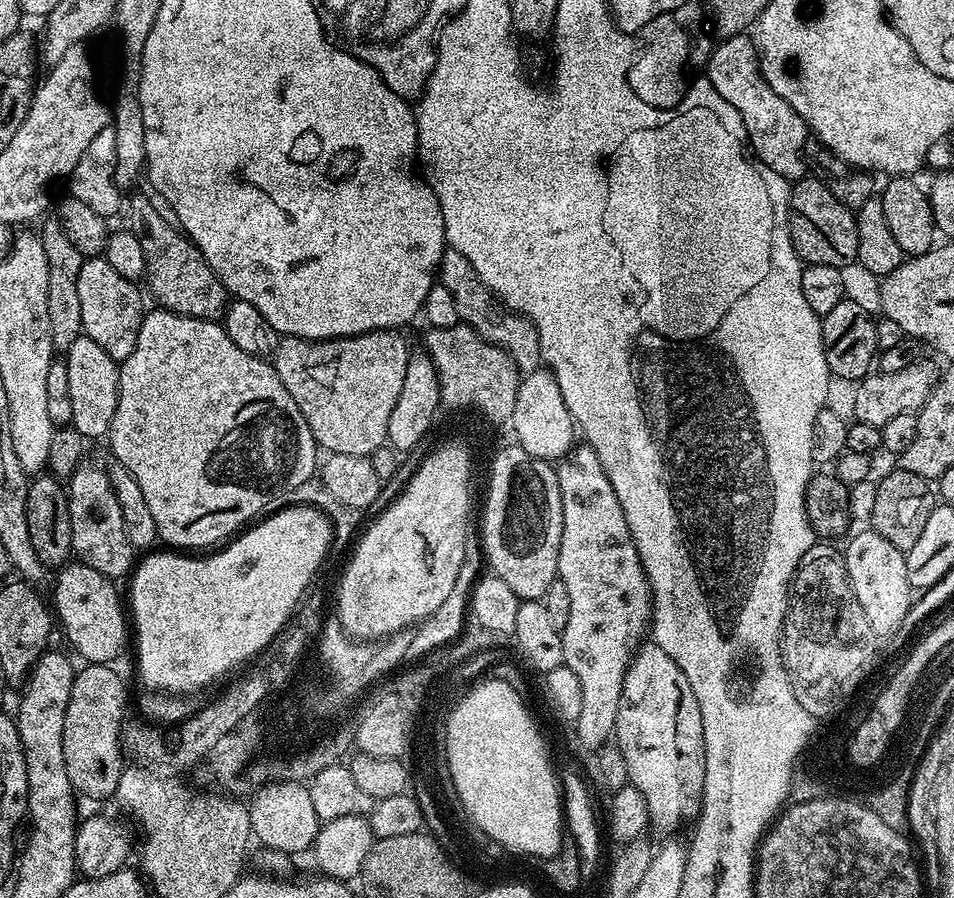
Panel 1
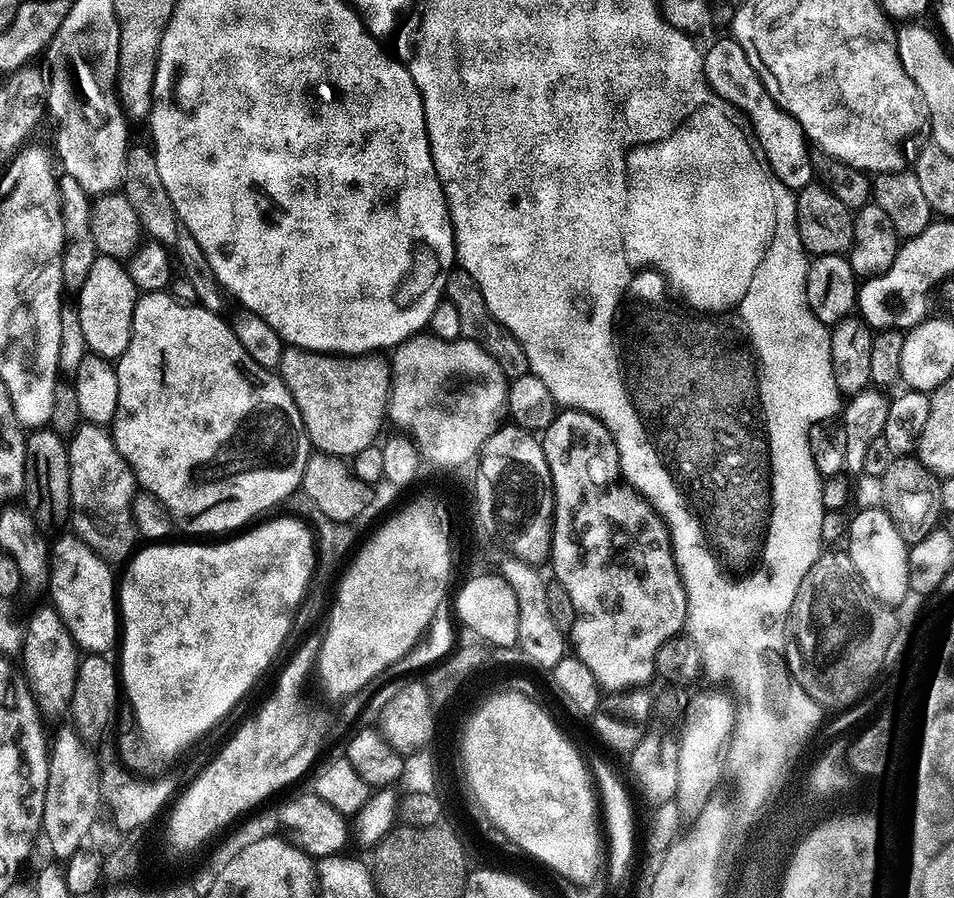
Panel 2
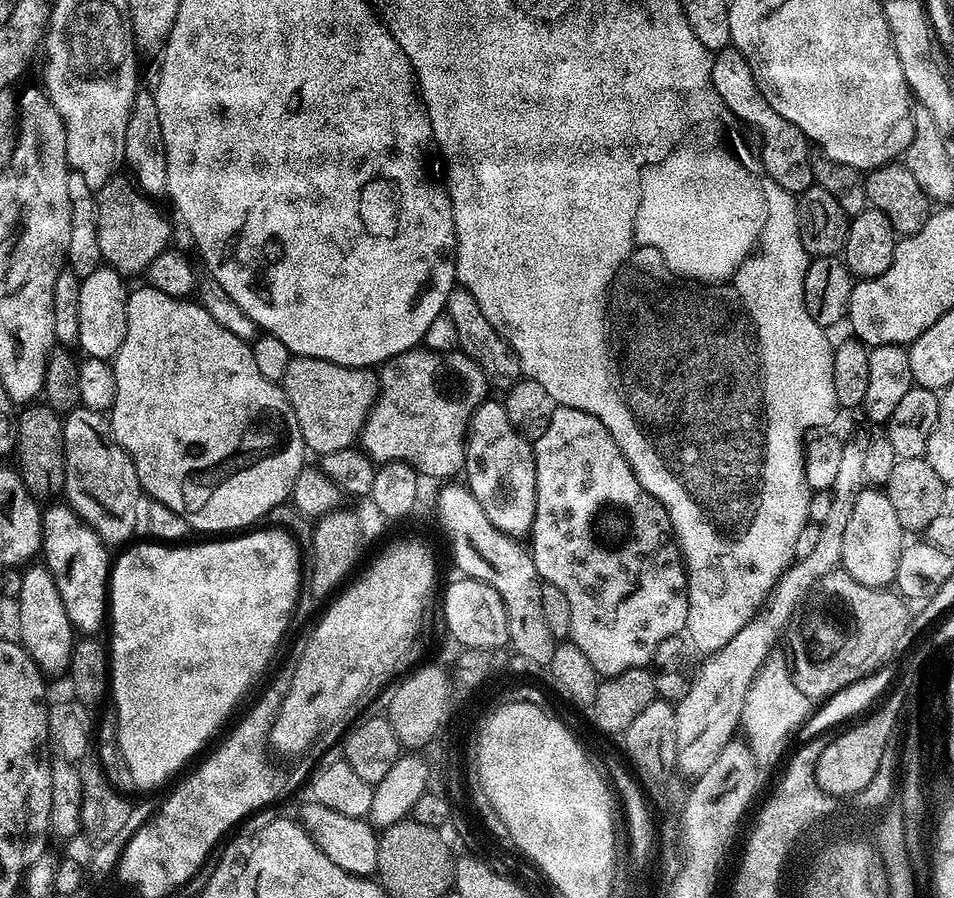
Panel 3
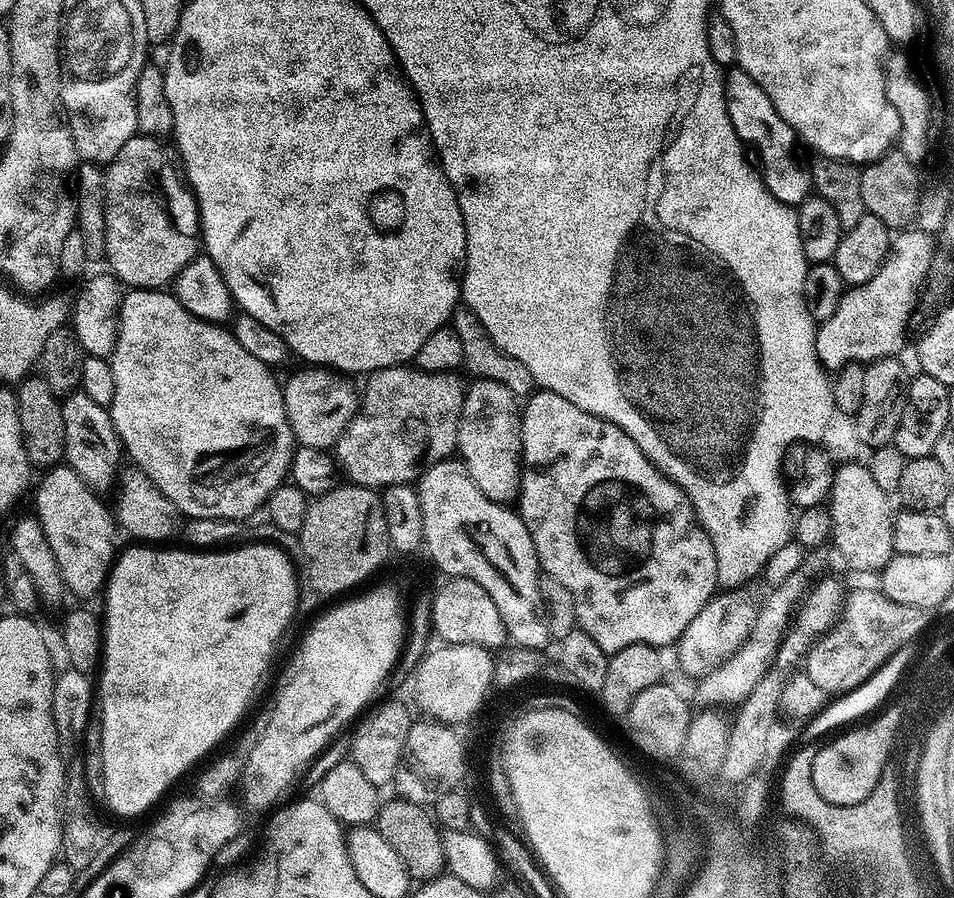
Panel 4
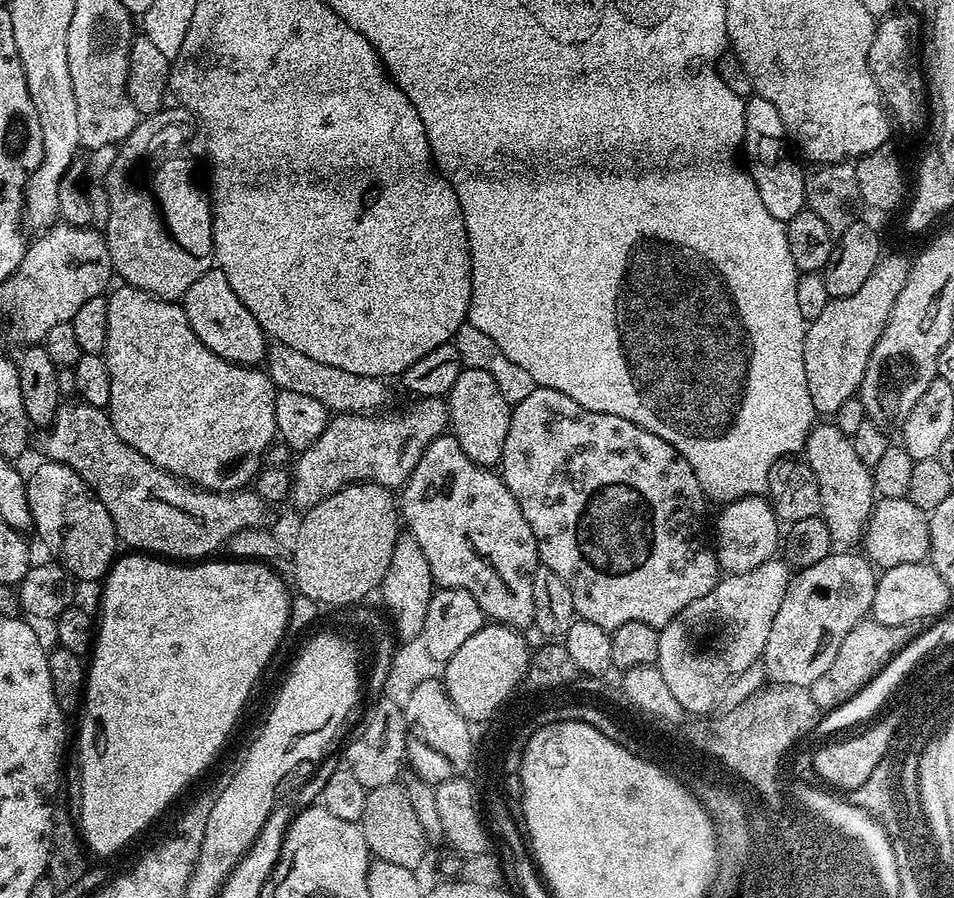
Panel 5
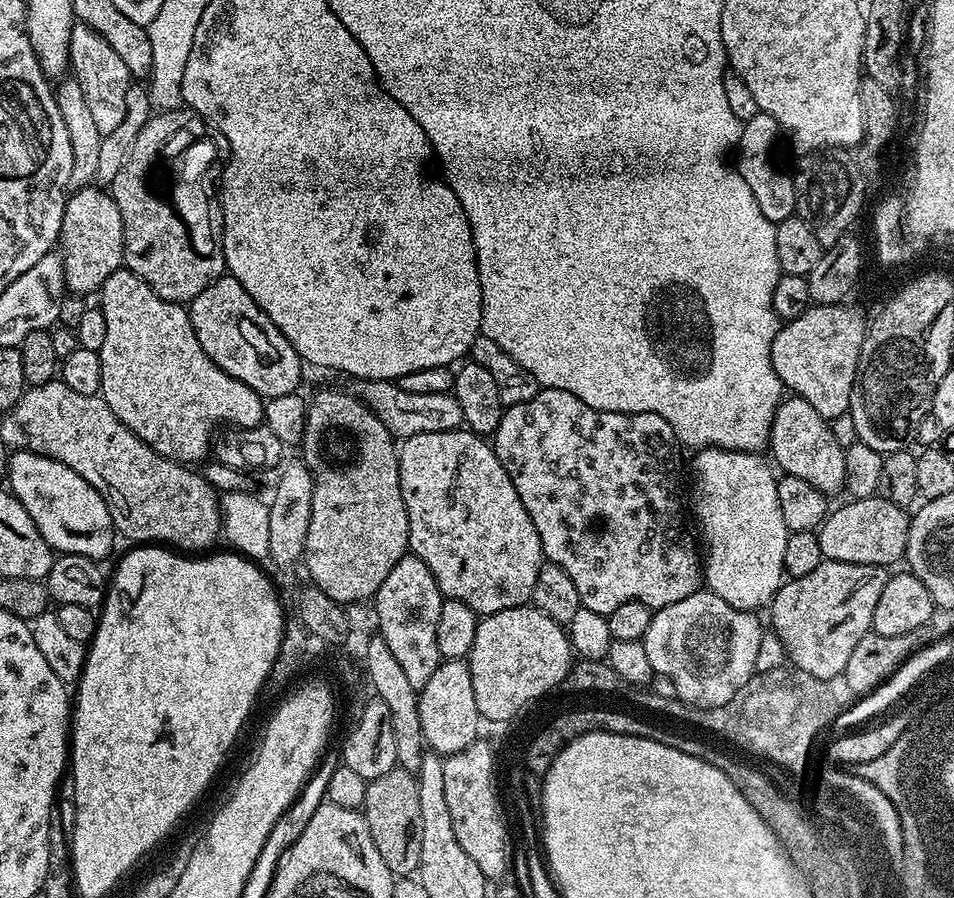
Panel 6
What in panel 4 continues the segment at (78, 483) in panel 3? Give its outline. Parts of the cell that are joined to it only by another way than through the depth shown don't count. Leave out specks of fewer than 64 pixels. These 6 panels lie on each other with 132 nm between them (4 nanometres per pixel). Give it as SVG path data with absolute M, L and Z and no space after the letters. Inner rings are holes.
M79 390L67 393L63 397L60 409L62 410L62 426L64 427L64 460L67 467L73 468L97 493L104 494L108 487L108 491L113 487L118 476L116 463L119 462L120 456L122 460L122 445L112 425L111 411L98 406L98 402L86 398L86 394Z

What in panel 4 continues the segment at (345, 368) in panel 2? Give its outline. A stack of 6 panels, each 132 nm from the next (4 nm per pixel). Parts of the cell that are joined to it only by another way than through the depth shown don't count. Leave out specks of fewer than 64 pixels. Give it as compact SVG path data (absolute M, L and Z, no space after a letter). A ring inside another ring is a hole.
M312 366L309 372L296 372L283 381L284 409L295 443L328 450L346 430L358 407L358 392L347 384L343 375L323 366Z

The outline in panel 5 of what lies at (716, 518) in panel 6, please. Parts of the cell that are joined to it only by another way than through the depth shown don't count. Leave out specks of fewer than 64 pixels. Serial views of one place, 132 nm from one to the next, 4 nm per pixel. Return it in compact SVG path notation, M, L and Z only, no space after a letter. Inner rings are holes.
M743 496L740 500L725 503L721 508L724 509L716 520L716 532L714 528L714 547L716 559L720 561L721 569L725 573L749 572L777 555L782 544L782 524L777 520L775 512L772 511L772 505L767 499L760 496Z

